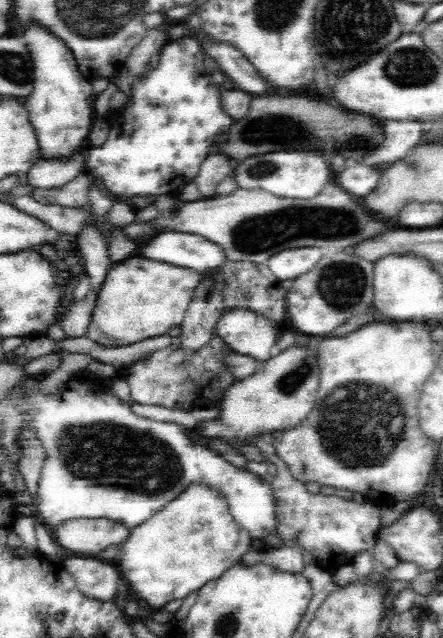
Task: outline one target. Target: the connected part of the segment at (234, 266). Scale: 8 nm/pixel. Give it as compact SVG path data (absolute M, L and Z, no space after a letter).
M248 261L227 262L220 269L225 280L225 288L222 291L226 310L244 309L249 310L261 317L273 322L286 322L286 290L282 288L281 282L271 273L267 264L254 264Z

